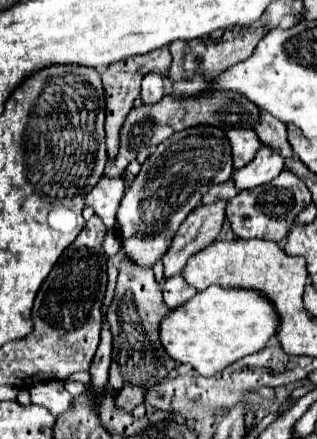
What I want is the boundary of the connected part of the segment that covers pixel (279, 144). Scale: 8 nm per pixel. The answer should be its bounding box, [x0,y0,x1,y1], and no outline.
[255,113,293,159]

